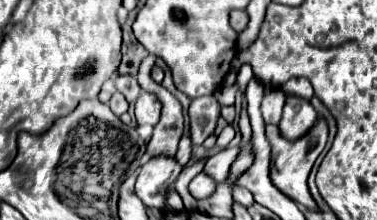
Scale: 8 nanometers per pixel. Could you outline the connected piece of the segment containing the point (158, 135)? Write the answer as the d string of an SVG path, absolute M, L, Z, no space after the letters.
M149 54L140 64L137 80L141 88L155 92L159 100L163 102L161 110L161 120L153 130L153 136L147 144L147 154L151 158L155 156L167 156L173 158L177 154L177 144L183 136L183 114L181 114L181 104L159 84L151 82L150 72L155 64L155 56Z

